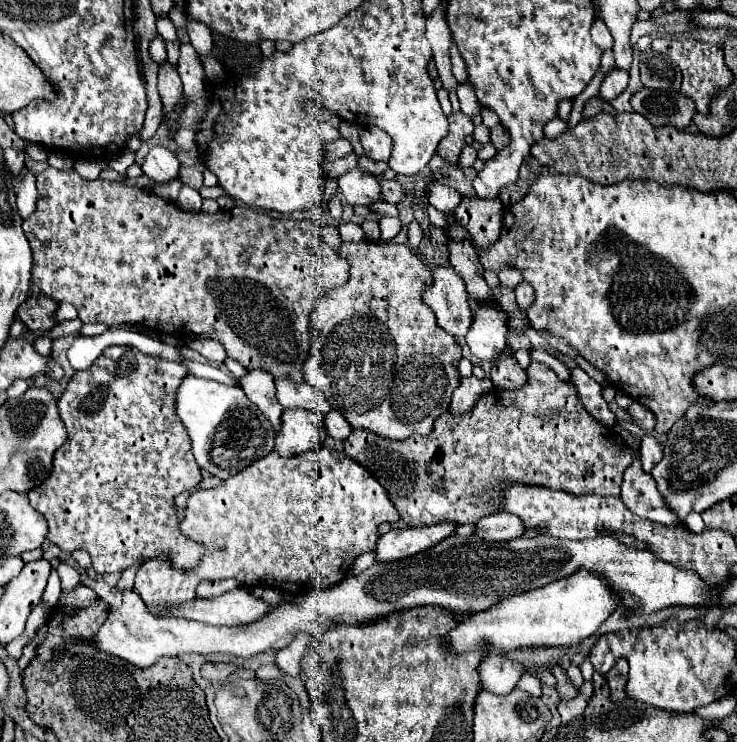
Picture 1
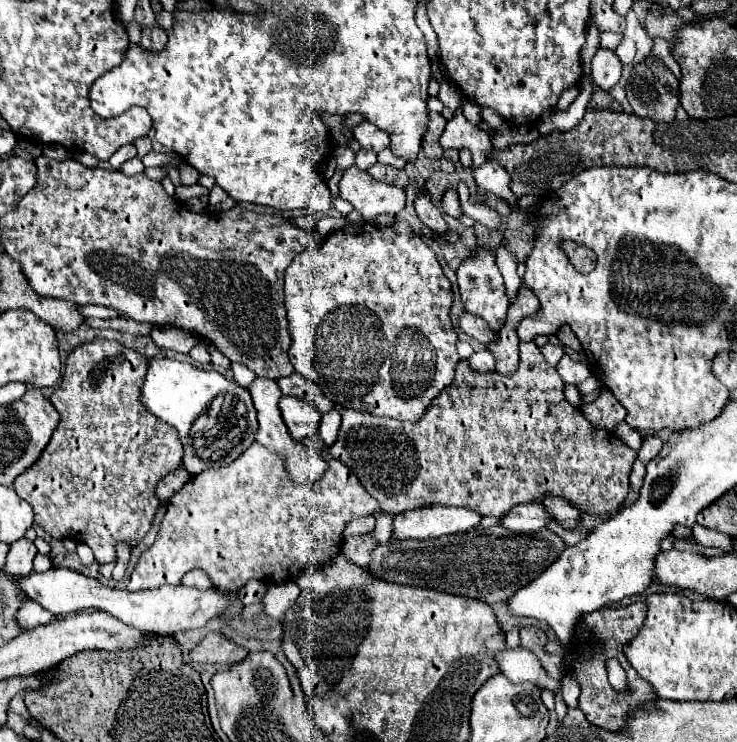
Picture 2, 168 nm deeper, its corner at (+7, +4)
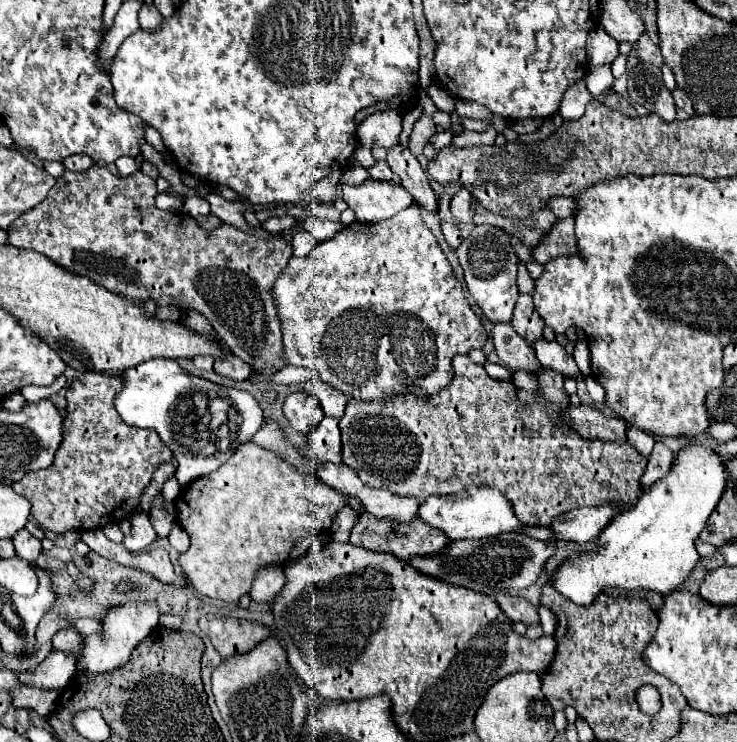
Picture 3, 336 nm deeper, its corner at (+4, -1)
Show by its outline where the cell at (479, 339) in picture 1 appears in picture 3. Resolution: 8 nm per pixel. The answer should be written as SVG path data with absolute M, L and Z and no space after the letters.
M479 224L473 228L473 232L461 242L461 246L455 250L459 264L465 272L465 284L469 288L469 294L475 298L481 312L487 316L489 322L511 322L513 306L519 296L517 292L517 256L509 244L507 234L491 224Z

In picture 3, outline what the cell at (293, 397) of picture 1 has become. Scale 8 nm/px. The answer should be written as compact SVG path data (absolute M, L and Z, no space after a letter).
M313 376L311 380L301 382L301 388L319 398L325 416L331 416L331 418L341 418L343 416L343 410L345 410L345 404L347 404L347 396L343 396L339 390L335 390L329 384L321 382L317 376Z

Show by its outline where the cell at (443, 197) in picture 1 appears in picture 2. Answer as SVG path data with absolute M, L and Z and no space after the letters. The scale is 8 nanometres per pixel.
M448 189L444 193L444 197L442 197L442 209L444 209L444 213L448 213L448 215L452 215L456 219L464 215L462 207L460 207L460 197L458 197L456 189Z

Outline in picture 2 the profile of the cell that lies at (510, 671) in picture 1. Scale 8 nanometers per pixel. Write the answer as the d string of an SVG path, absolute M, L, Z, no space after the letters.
M522 645L516 649L502 651L498 657L498 663L500 663L502 673L514 683L530 681L536 687L548 689L552 693L560 693L560 689L562 689L561 681L552 681L552 677L546 675L546 669L542 667L540 659Z

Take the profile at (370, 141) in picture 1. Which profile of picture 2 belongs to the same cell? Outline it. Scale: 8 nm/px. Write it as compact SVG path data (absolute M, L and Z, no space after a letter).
M362 121L360 125L354 127L354 139L362 145L362 149L374 151L374 153L380 153L382 149L386 149L390 145L388 133L378 129L370 121Z

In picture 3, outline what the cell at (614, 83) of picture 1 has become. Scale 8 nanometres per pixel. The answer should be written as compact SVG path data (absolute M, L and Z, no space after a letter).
M595 26L587 36L587 60L591 66L611 64L619 56L619 44L603 30Z

